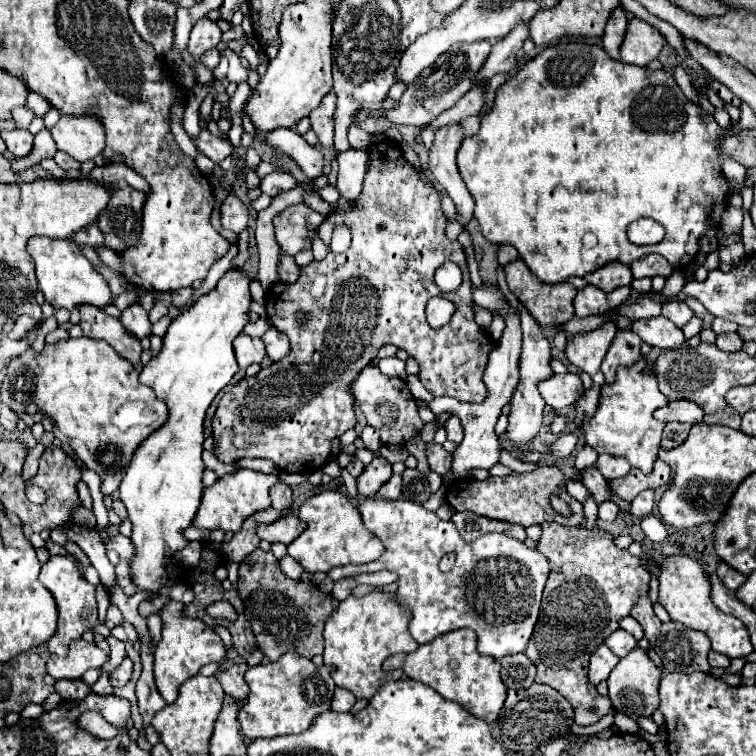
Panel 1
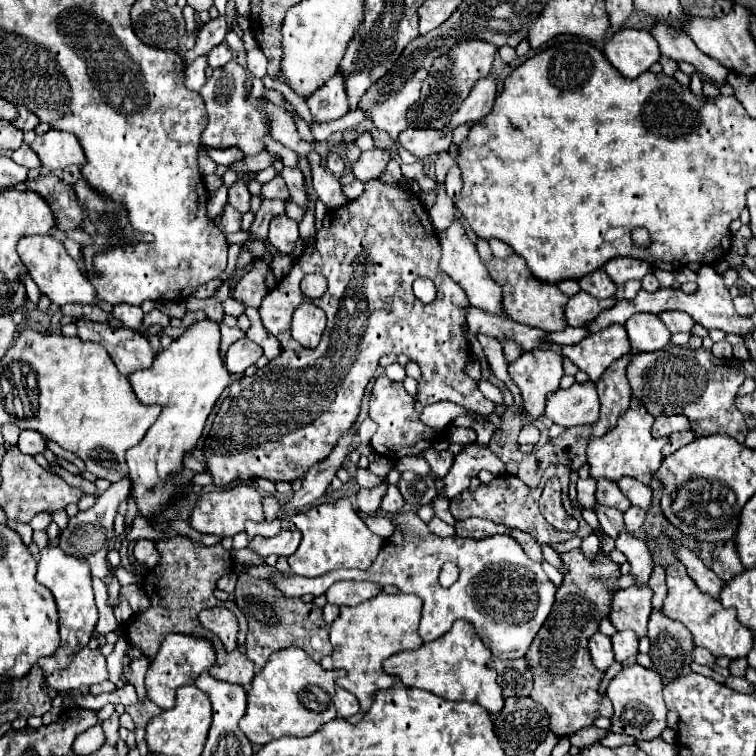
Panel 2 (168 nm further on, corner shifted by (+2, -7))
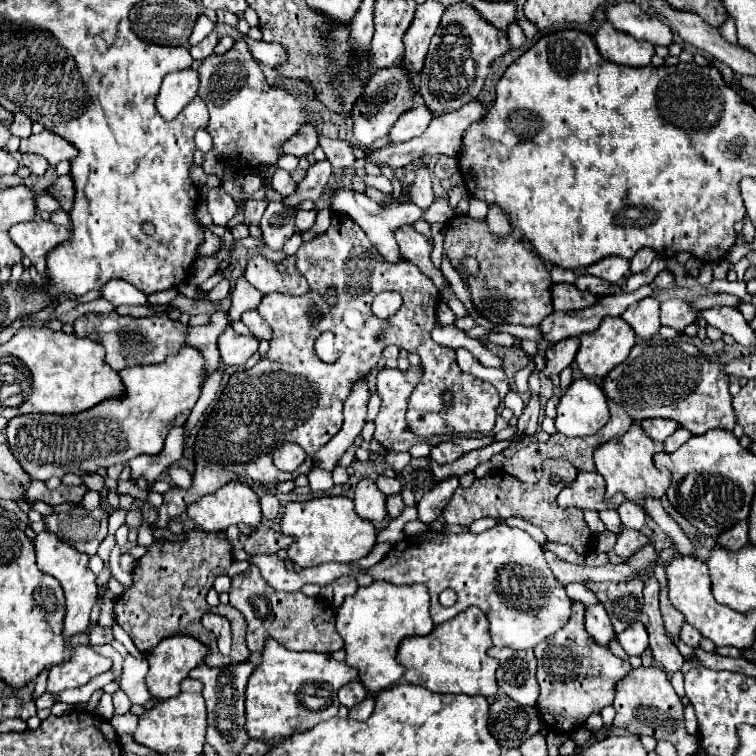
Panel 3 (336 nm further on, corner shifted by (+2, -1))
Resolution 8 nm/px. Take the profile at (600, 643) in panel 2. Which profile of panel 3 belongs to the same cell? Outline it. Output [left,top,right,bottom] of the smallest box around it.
[586,603,614,645]

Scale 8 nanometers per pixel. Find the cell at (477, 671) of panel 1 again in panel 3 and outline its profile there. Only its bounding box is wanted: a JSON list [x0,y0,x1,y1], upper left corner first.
[398,607,498,697]

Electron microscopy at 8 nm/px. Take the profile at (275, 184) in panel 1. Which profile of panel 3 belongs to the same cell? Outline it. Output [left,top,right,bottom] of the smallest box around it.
[272,169,298,197]

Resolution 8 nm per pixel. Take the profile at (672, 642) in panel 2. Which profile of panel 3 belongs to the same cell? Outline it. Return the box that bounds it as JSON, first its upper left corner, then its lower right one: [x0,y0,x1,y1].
[660,587,684,637]

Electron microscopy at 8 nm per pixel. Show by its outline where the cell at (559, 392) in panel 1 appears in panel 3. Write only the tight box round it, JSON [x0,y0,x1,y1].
[556,379,610,437]

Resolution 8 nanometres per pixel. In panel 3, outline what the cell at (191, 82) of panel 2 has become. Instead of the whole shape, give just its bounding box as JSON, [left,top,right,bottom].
[156,69,200,121]

